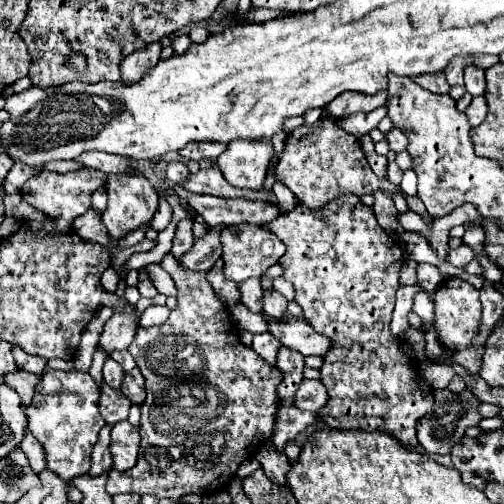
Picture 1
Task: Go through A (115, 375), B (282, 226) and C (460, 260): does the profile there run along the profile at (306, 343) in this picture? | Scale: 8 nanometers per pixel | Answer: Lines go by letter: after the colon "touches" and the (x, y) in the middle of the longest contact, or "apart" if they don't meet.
A: apart
B: touches (318, 332)
C: apart

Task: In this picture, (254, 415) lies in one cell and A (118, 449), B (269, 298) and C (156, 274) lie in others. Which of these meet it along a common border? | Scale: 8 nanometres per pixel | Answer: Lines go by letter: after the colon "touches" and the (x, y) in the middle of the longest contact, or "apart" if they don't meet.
A: touches (137, 455)
B: apart
C: touches (171, 278)

